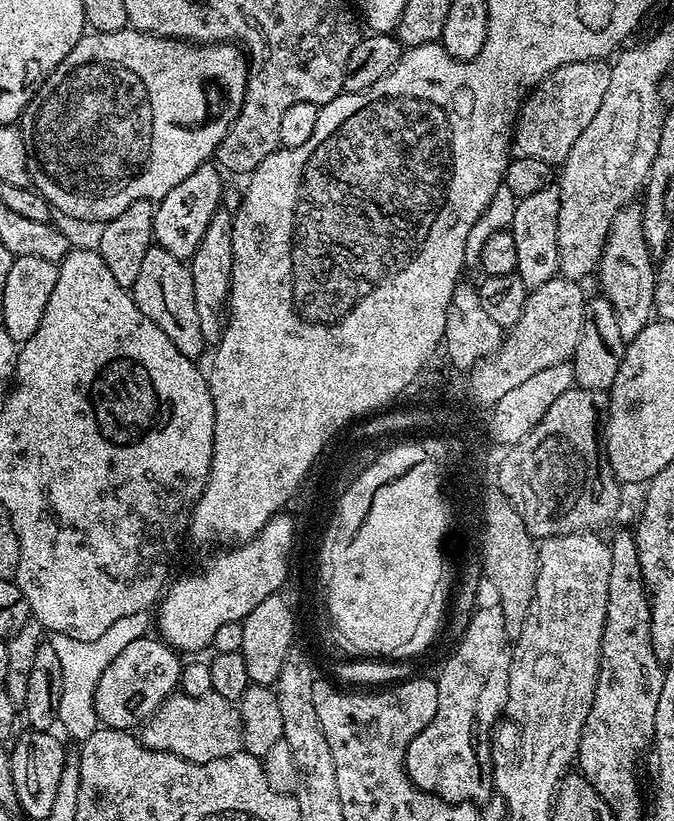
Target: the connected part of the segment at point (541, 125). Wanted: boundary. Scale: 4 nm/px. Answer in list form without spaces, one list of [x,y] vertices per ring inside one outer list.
[[[607,59],[587,60],[586,62],[570,62],[566,66],[558,66],[548,75],[542,83],[529,92],[528,97],[520,105],[519,112],[516,113],[514,125],[514,148],[519,155],[530,158],[542,158],[542,162],[559,166],[570,154],[574,142],[586,130],[587,124],[594,119],[594,113],[598,106],[602,106],[602,98],[610,83],[611,63]]]

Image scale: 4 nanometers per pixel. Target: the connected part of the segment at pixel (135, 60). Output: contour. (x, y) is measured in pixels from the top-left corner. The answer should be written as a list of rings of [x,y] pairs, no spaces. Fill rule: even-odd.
[[[129,26],[117,32],[93,32],[81,36],[80,41],[58,62],[58,66],[42,82],[34,98],[20,115],[18,127],[28,155],[28,179],[31,187],[57,213],[72,220],[93,220],[96,226],[118,218],[126,206],[139,200],[159,202],[178,182],[190,178],[198,166],[209,163],[215,157],[218,146],[226,138],[230,126],[238,118],[244,100],[248,97],[248,58],[235,43],[194,44],[187,40],[171,40],[168,36],[152,36],[148,32],[137,32]]]

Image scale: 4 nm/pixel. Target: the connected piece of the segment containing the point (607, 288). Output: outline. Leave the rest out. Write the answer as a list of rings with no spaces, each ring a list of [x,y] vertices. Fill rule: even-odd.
[[[636,206],[623,208],[618,213],[602,250],[598,269],[599,291],[612,304],[618,318],[618,330],[622,330],[625,342],[634,339],[654,316],[657,265],[654,253],[646,246],[646,238],[642,234],[643,218],[643,211]]]

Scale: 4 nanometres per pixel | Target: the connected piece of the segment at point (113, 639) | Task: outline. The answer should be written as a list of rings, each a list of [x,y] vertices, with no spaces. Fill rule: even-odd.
[[[148,612],[128,614],[125,618],[118,618],[114,625],[104,631],[101,637],[87,641],[69,638],[66,635],[53,633],[48,642],[54,647],[54,654],[61,663],[62,695],[59,698],[57,721],[75,741],[85,740],[99,727],[97,712],[94,710],[94,690],[102,671],[126,648],[131,642],[147,635],[152,626],[152,618]]]

